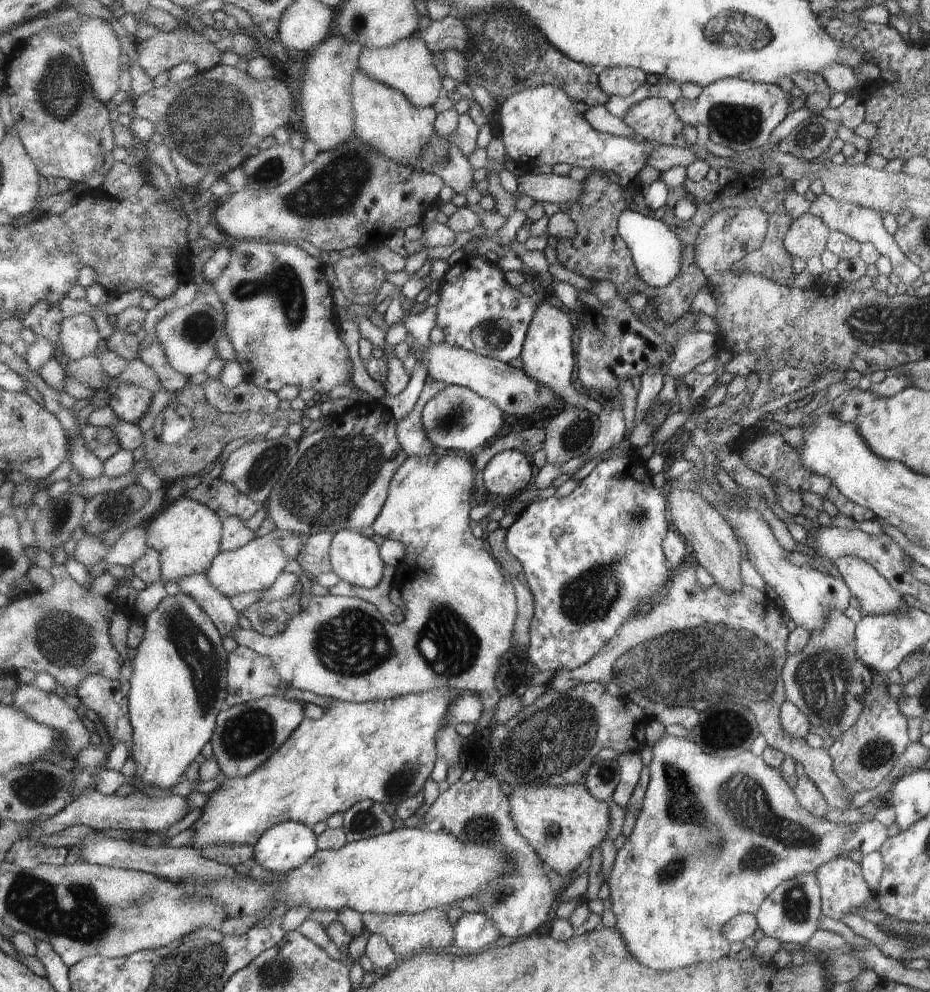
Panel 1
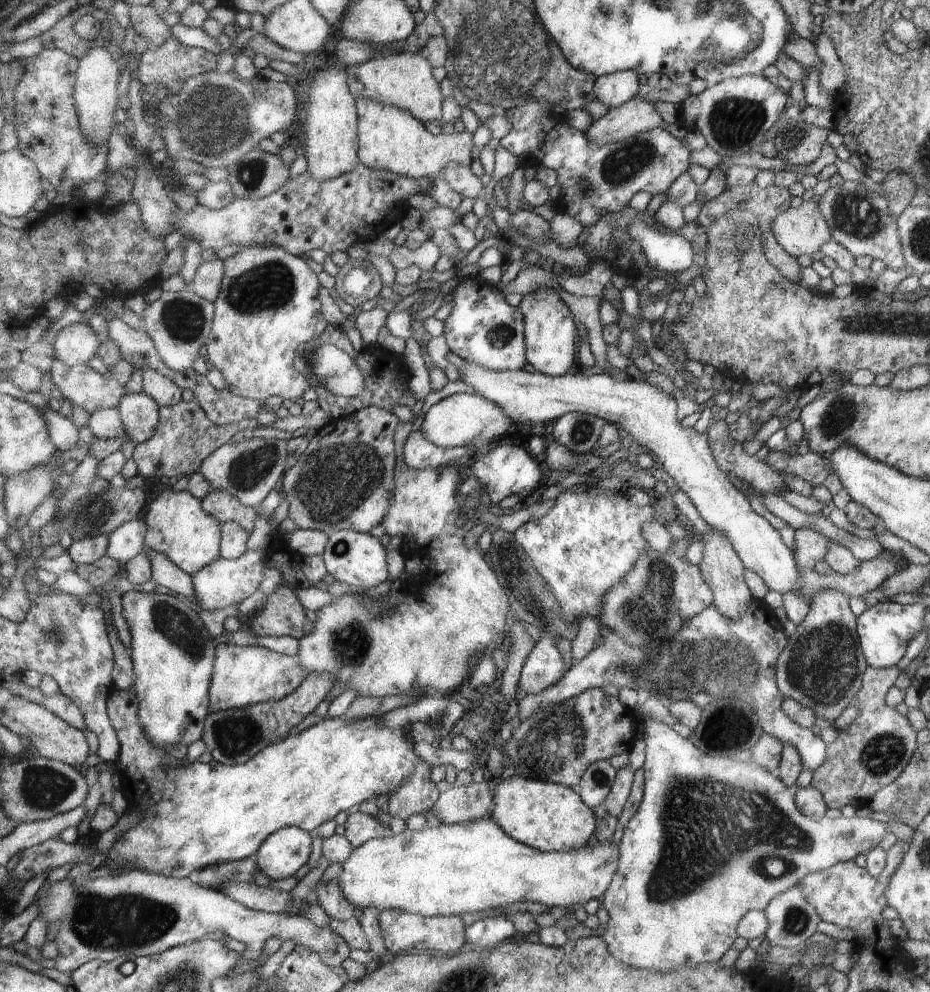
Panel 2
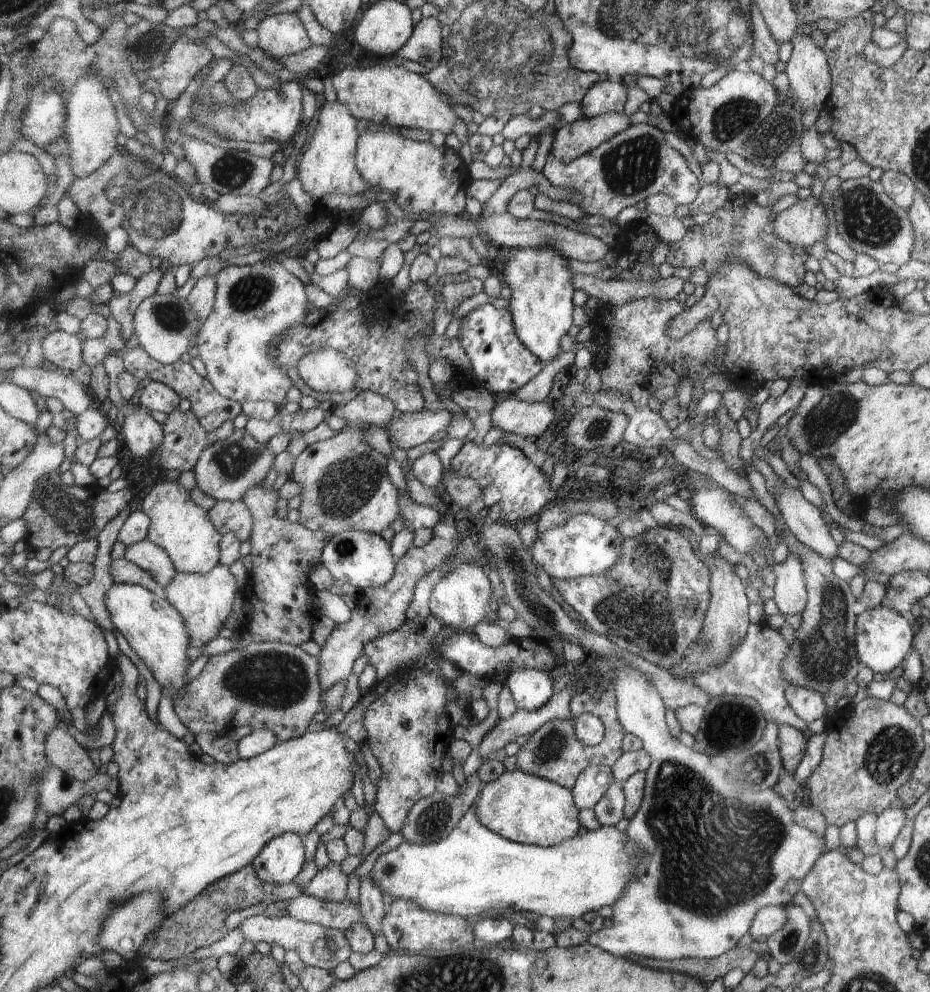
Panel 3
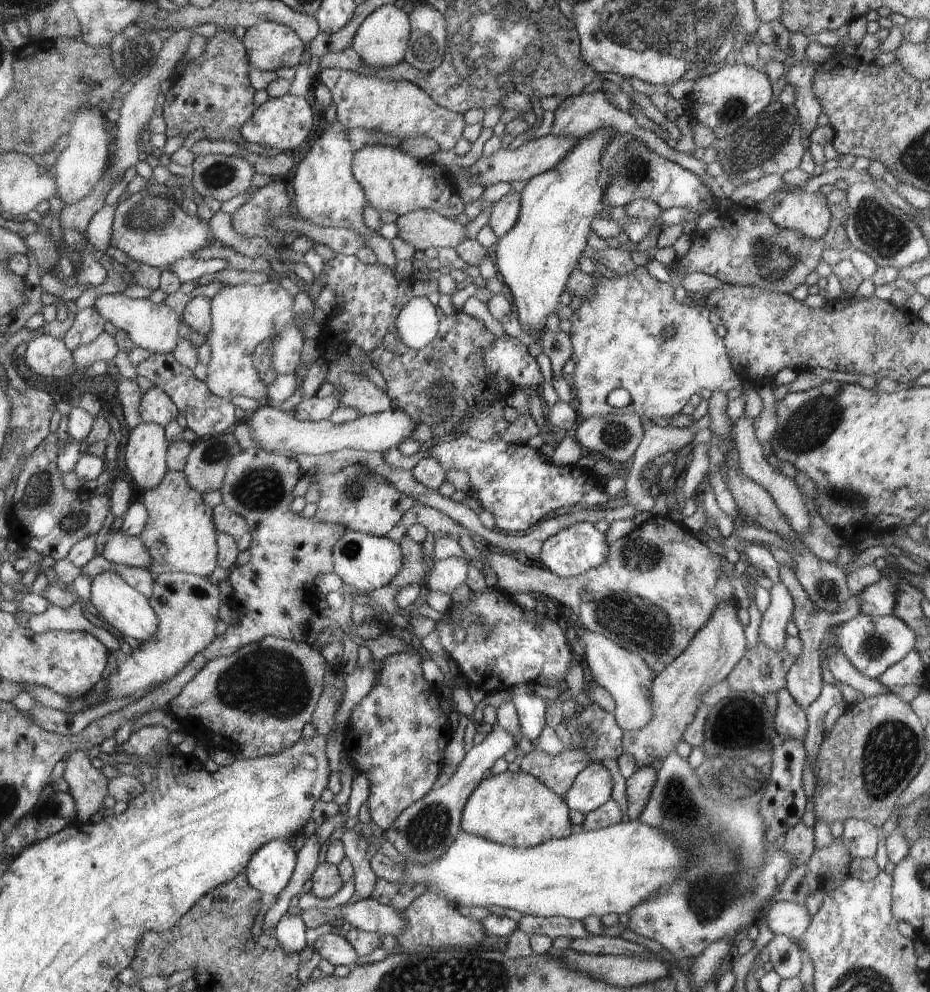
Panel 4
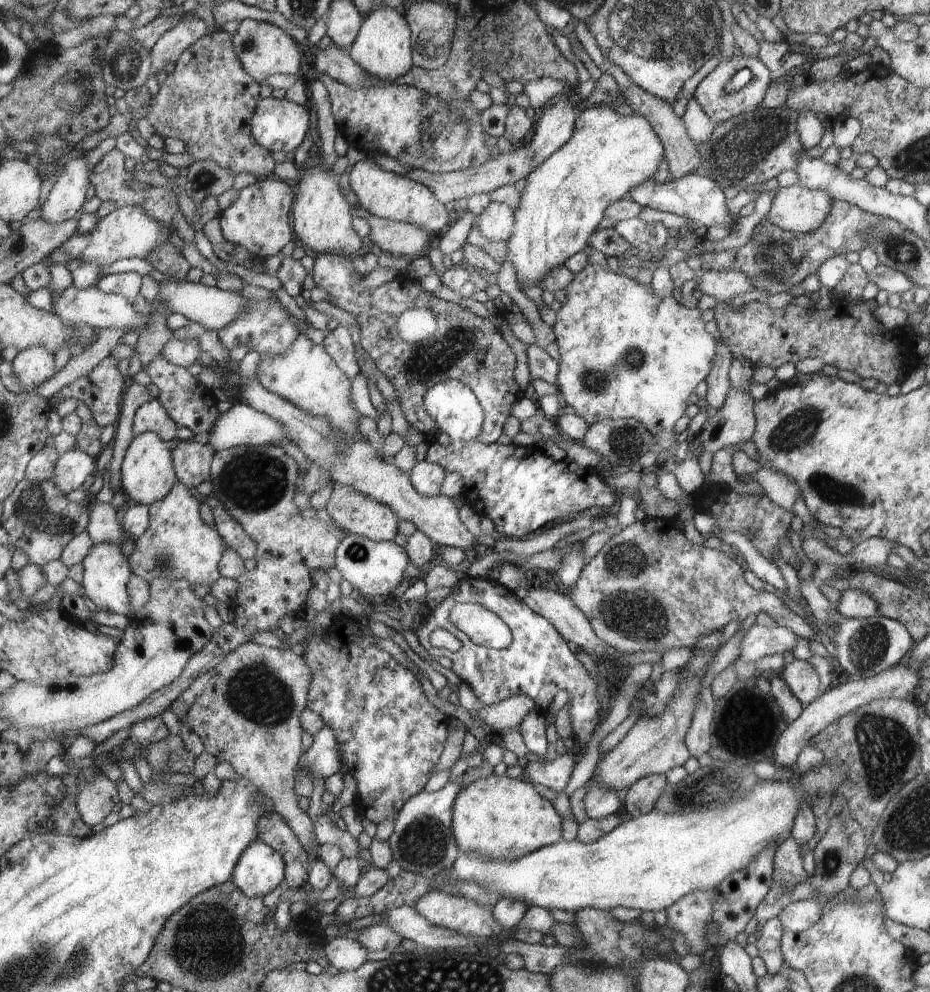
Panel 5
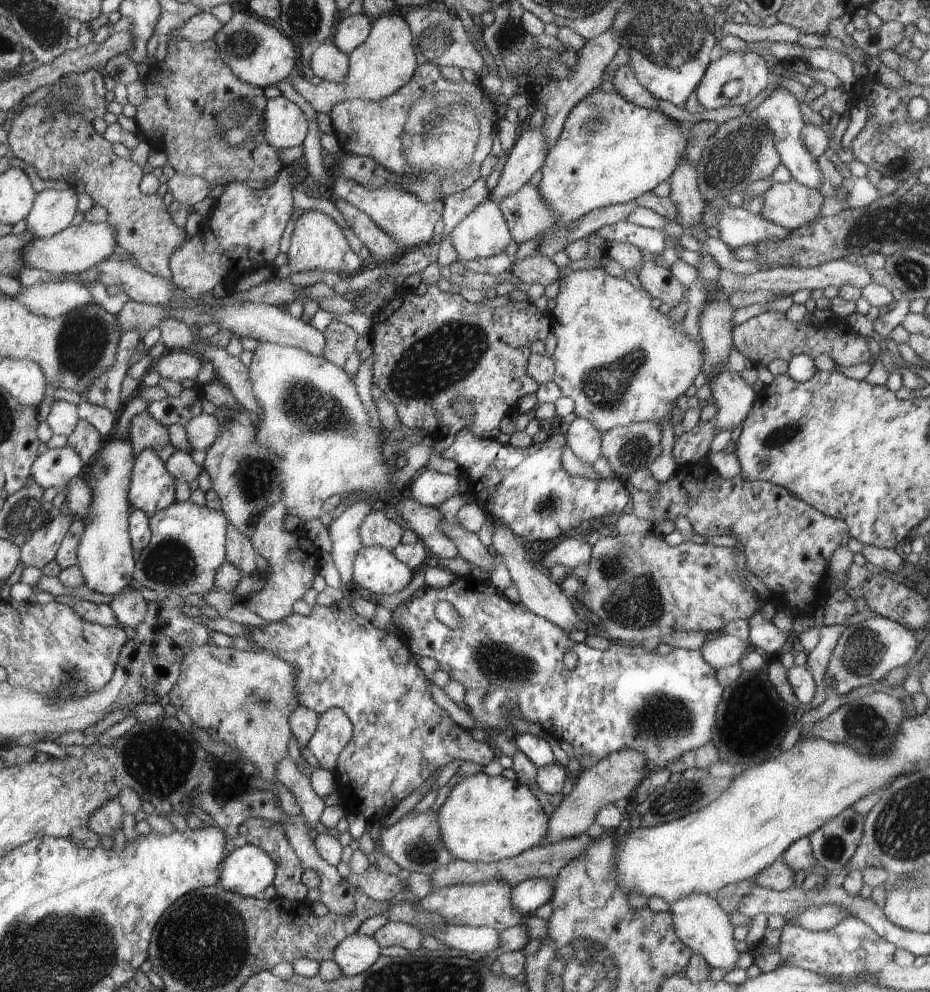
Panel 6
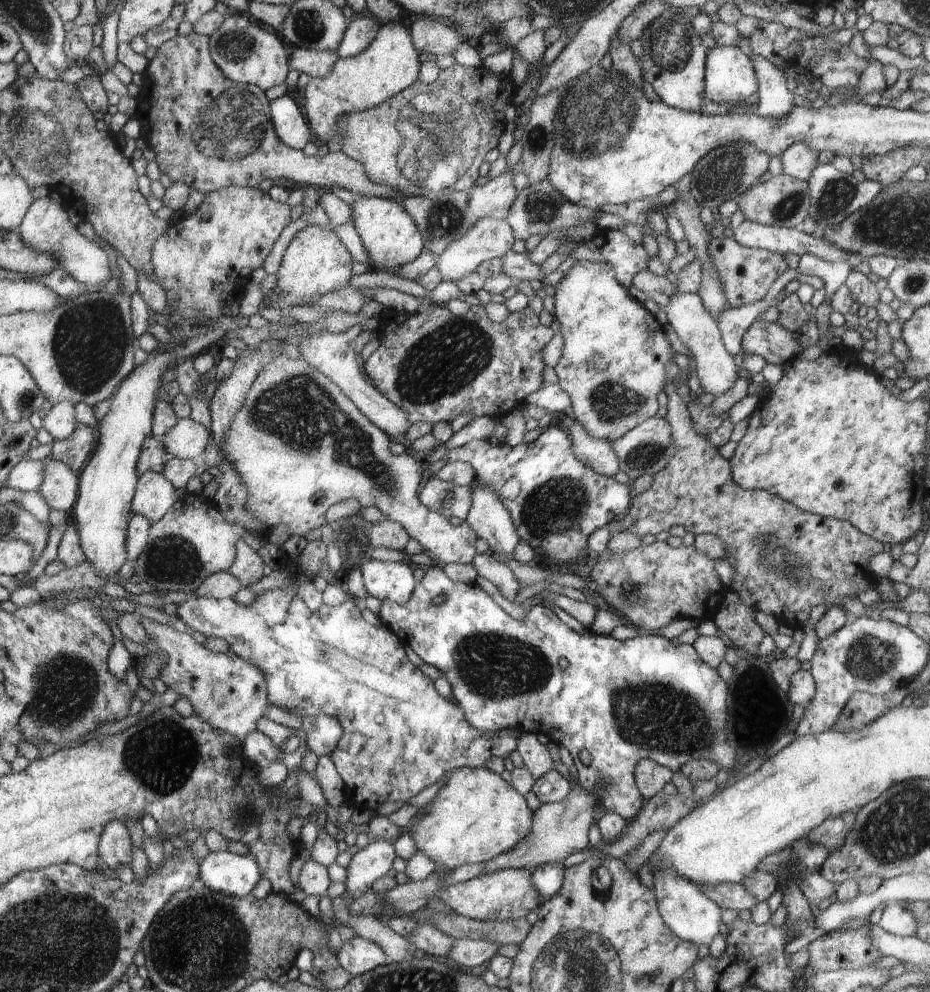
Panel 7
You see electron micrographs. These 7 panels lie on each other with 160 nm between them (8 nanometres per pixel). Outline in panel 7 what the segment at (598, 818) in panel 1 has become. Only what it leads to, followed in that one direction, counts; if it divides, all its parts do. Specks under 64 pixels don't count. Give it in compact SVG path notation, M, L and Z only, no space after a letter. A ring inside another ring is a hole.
M485 767L451 769L445 783L428 805L425 815L411 820L408 833L414 838L418 851L430 857L437 867L448 871L463 864L485 863L499 854L507 853L532 830L532 812L528 810L526 800L515 787L508 786L508 782L504 782L498 774Z

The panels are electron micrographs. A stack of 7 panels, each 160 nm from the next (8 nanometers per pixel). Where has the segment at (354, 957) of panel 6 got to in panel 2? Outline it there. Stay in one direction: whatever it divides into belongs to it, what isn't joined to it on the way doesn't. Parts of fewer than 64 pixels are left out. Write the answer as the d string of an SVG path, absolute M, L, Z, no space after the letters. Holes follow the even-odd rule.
M134 869L127 873L114 872L100 878L85 878L85 874L76 878L65 878L56 881L50 886L46 899L41 902L39 916L47 919L47 926L54 920L60 920L56 943L59 954L54 960L55 968L60 972L72 972L85 962L92 959L111 961L125 954L133 954L137 957L157 955L165 950L185 945L193 940L198 940L205 934L220 930L224 935L239 940L246 944L246 952L243 958L257 960L260 957L264 943L268 938L277 936L280 940L294 940L296 945L308 947L309 951L319 954L323 961L331 967L340 967L350 954L348 943L335 933L330 925L318 927L307 917L292 913L267 913L255 911L244 907L243 903L236 902L224 893L208 889L196 884L195 877L177 879L174 877L157 875L148 871Z

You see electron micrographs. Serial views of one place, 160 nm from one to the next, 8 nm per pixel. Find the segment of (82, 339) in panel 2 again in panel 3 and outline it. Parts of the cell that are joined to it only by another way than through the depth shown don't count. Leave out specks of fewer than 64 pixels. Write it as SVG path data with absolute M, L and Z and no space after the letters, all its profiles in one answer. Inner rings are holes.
M54 331L43 336L41 347L45 360L50 360L54 366L76 374L84 367L83 342L76 335Z

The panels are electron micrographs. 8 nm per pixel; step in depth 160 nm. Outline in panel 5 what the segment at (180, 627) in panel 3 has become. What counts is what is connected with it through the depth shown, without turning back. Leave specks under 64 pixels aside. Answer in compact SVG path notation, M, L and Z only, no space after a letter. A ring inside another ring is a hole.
M108 542L108 544L95 544L91 553L84 558L84 576L82 580L83 592L93 608L122 614L128 619L134 620L132 612L131 596L128 593L128 585L131 579L131 564L128 558L120 550L120 546Z

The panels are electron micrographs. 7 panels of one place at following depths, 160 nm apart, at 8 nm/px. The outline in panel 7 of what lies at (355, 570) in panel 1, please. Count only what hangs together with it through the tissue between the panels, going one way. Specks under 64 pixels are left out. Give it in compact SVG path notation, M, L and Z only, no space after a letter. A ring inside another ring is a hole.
M366 556L359 569L366 590L381 601L403 605L417 585L410 564L403 562L380 561Z

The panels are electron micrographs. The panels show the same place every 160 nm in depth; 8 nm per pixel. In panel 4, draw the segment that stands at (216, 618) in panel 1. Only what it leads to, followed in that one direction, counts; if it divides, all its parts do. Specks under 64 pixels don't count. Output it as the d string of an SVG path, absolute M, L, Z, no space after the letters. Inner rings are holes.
M110 529L103 548L103 557L111 563L148 568L151 556L140 537L128 536L121 529Z

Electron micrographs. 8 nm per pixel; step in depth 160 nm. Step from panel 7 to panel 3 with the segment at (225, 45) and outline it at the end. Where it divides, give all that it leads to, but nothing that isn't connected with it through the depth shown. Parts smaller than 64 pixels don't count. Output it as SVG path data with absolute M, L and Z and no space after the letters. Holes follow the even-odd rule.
M295 12L268 15L259 22L256 32L259 36L257 46L276 61L293 54L298 54L310 46L308 30Z

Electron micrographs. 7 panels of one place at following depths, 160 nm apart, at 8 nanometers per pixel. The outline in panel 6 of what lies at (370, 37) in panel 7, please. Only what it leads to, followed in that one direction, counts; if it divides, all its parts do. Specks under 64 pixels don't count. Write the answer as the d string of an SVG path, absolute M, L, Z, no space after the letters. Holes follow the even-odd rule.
M364 13L352 14L337 22L332 42L349 55L359 48L371 34L372 19Z

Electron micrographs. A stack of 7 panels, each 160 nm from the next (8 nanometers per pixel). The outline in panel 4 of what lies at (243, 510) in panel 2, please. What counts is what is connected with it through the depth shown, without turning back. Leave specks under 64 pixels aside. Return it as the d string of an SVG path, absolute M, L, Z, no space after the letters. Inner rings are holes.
M221 503L213 508L215 510L215 525L218 530L231 536L238 545L240 552L250 548L251 528L245 518L230 510Z

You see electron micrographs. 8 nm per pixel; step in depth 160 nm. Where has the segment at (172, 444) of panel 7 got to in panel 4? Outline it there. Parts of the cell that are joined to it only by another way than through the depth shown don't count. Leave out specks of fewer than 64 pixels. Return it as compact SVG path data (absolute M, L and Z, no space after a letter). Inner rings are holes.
M262 402L262 406L242 421L247 424L252 438L260 448L271 453L294 452L294 454L328 454L342 448L376 451L383 453L386 449L398 447L409 438L418 424L403 410L392 407L383 413L362 415L348 423L332 423L332 421L301 421L291 415L291 411L270 406Z

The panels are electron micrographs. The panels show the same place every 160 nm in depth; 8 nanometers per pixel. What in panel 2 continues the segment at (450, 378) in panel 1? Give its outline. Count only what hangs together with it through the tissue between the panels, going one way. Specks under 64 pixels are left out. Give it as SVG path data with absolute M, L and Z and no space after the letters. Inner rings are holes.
M466 363L466 366L459 370L460 380L472 385L478 395L501 406L513 422L535 424L547 420L554 421L563 414L578 411L596 415L614 424L623 435L632 436L640 449L667 467L667 474L690 498L700 516L712 529L729 538L747 567L760 575L772 590L778 590L781 594L800 593L810 604L814 594L826 589L839 590L848 594L850 598L863 596L880 588L887 578L907 567L900 559L891 557L893 552L884 549L883 553L870 560L861 561L855 571L845 575L820 574L815 568L800 570L793 557L793 550L782 541L780 533L750 507L748 497L730 483L727 472L716 464L705 433L699 434L693 428L683 428L676 418L678 414L675 397L660 388L649 386L644 381L636 382L633 378L620 382L606 374L583 377L571 372L550 376L538 371L529 373L523 369L491 371L479 364Z

